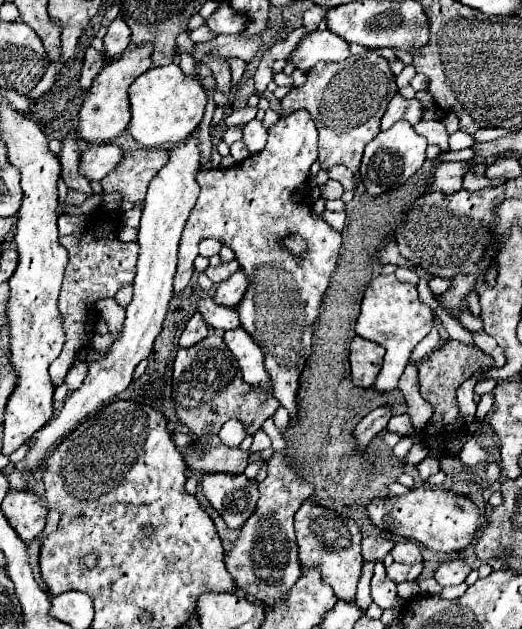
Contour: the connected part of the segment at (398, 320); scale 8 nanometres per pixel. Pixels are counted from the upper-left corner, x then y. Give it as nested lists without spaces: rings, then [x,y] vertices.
[[[379,275],[369,283],[361,301],[361,315],[355,323],[355,333],[387,349],[383,367],[373,385],[377,391],[397,389],[399,377],[409,361],[413,347],[431,331],[431,327],[433,327],[433,311],[419,301],[415,285],[401,283],[395,275]]]

